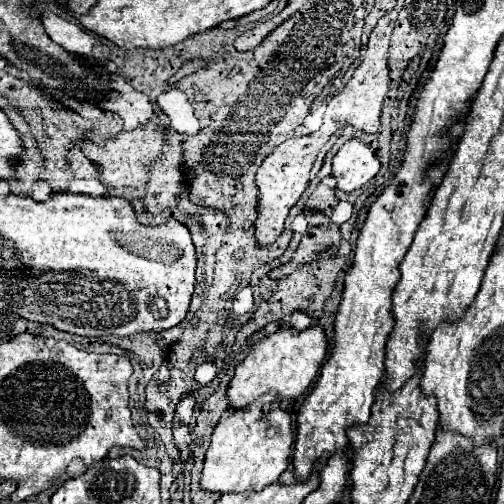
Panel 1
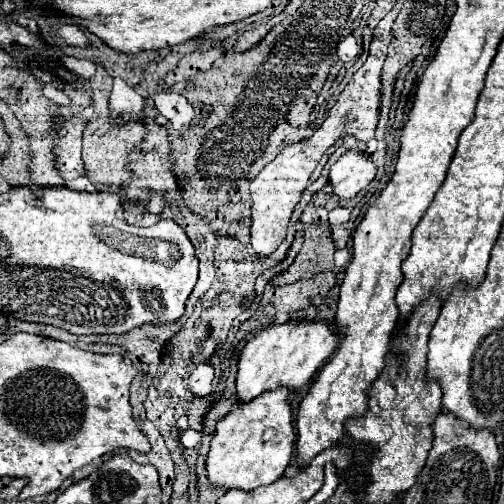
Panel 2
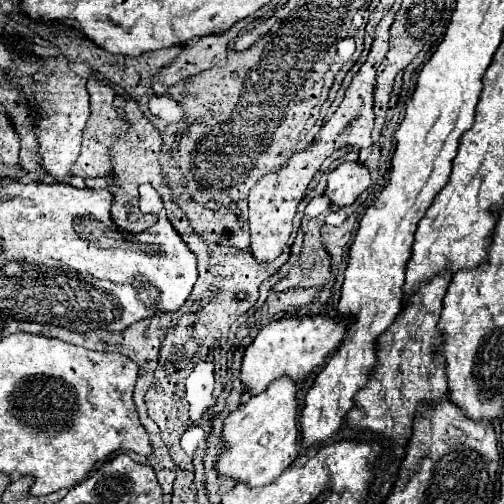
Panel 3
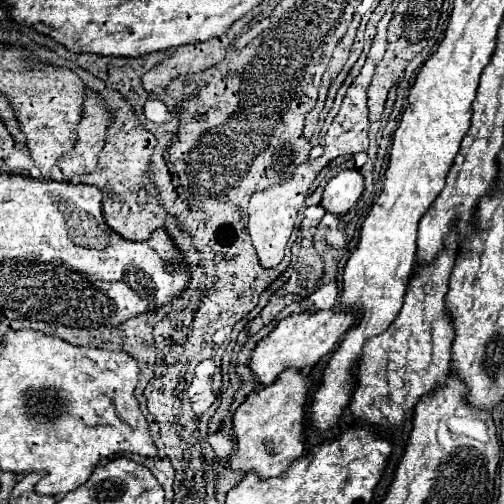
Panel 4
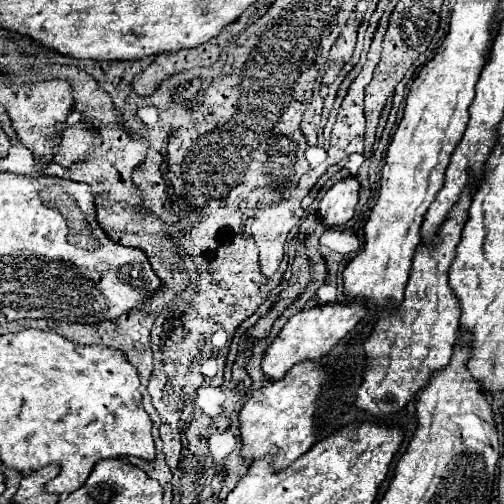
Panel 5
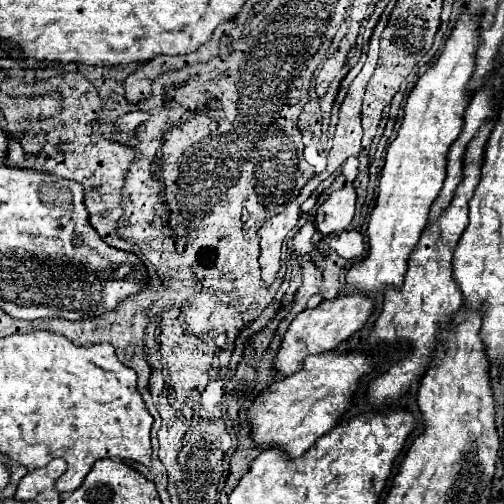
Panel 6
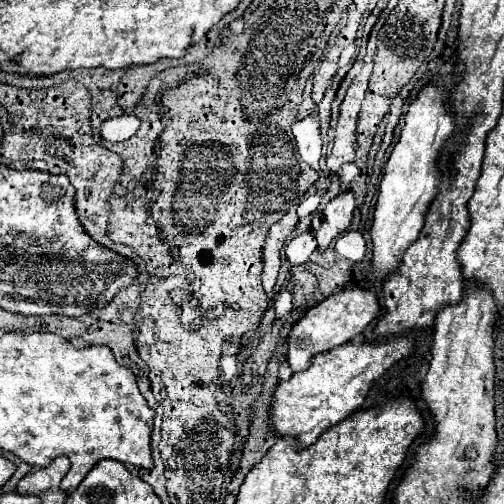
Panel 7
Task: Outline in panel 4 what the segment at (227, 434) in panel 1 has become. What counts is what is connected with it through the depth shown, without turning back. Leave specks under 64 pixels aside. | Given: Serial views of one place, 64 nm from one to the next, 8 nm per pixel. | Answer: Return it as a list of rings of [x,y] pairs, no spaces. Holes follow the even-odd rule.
[[[286,370],[276,382],[256,388],[234,414],[234,436],[238,452],[230,458],[230,468],[258,472],[260,478],[280,476],[306,450],[306,404],[310,400],[312,378],[300,370]]]

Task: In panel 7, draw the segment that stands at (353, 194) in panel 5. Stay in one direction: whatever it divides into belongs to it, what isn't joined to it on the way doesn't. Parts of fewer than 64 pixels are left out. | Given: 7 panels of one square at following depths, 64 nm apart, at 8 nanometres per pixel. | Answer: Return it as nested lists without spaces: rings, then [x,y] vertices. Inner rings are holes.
[[[342,192],[312,218],[312,234],[318,242],[320,252],[324,252],[330,242],[350,226],[354,206],[356,204],[352,192]]]

